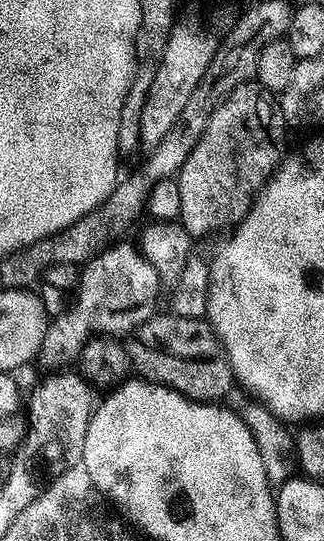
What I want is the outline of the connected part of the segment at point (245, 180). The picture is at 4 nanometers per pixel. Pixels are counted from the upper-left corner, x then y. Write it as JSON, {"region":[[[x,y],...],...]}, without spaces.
{"region":[[[258,82],[233,89],[213,117],[209,117],[201,141],[193,145],[193,153],[189,153],[179,170],[181,213],[178,222],[183,228],[192,237],[199,237],[214,231],[226,232],[240,223],[255,203],[263,184],[283,162],[288,150],[287,134],[289,131],[276,100]]]}

